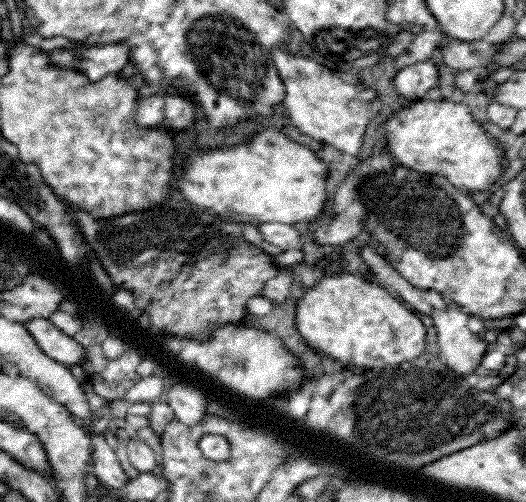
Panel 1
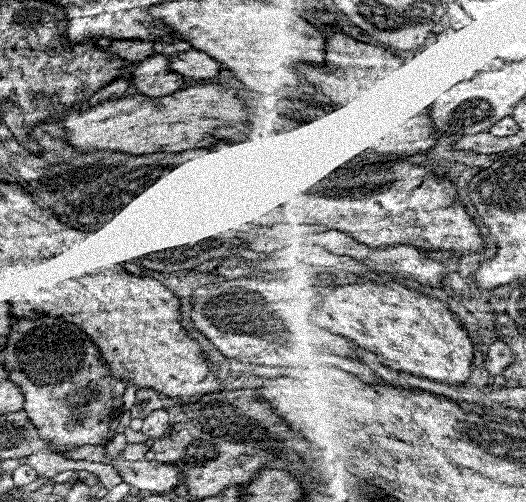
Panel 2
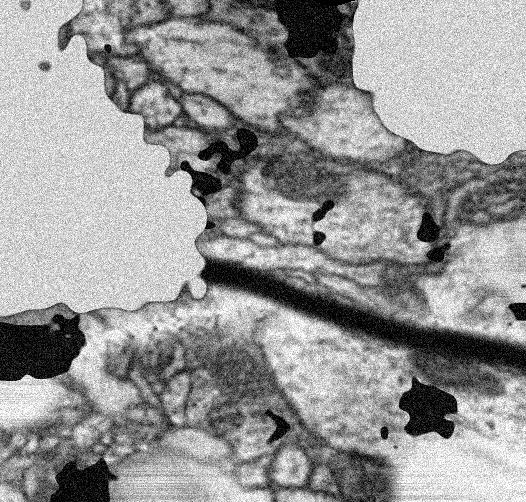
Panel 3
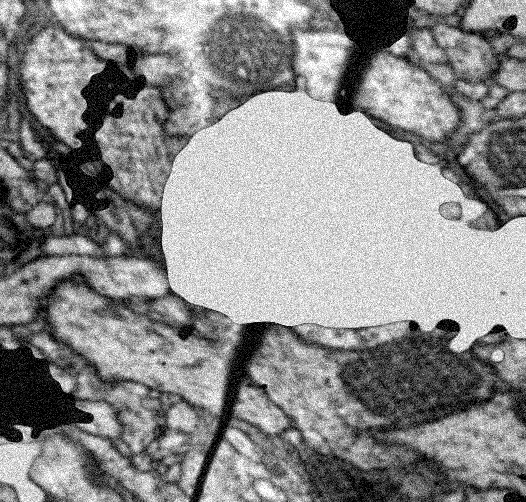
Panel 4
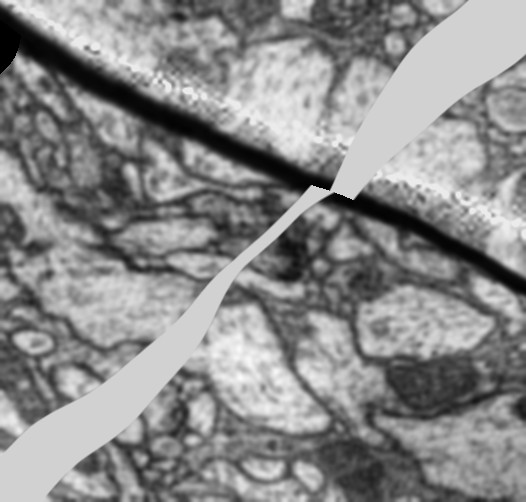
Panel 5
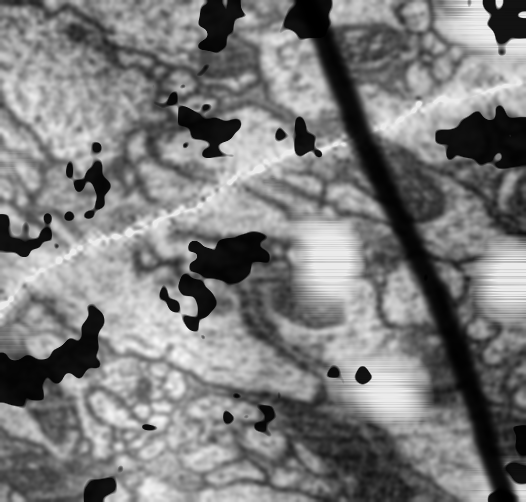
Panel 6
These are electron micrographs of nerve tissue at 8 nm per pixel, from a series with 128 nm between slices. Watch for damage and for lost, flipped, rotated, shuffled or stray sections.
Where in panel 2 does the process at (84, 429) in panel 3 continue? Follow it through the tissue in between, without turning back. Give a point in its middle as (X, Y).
(79, 499)

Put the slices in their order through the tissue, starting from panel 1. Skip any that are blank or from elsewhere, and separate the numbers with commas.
1, 4, 5, 6, 2, 3

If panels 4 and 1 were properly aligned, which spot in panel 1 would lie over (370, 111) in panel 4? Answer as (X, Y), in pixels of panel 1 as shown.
(403, 157)

